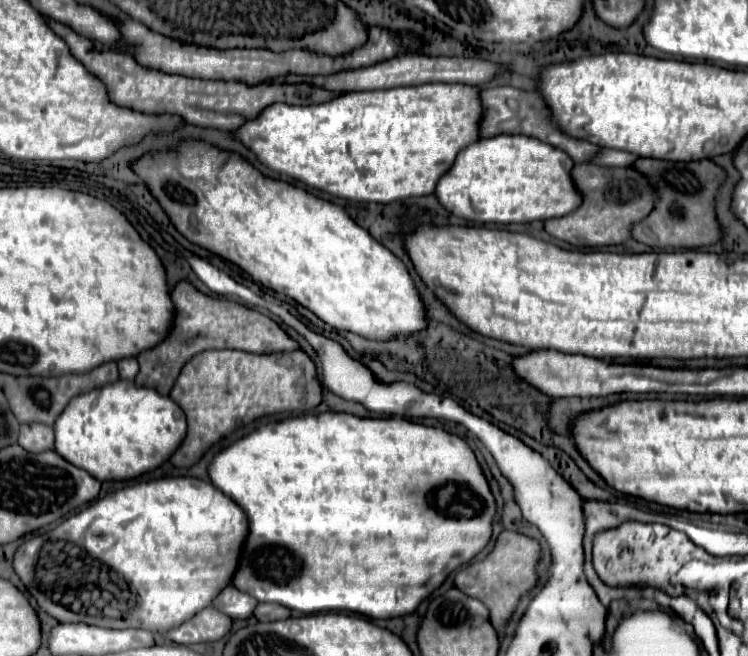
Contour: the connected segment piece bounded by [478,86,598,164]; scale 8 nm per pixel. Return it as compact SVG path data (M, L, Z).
M500 86L500 88L482 90L478 98L480 98L480 104L482 104L482 118L478 122L480 138L490 138L490 136L498 136L498 134L532 136L536 140L552 144L554 148L564 150L576 164L588 162L592 158L592 154L598 150L598 146L594 146L590 142L574 140L574 138L566 136L554 122L550 122L550 118L548 118L550 114L548 114L546 106L542 104L542 98L538 96L538 92L518 90L518 88L510 88L510 86Z

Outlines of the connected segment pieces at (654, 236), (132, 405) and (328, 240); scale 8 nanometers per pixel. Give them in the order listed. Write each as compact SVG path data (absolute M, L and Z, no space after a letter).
M640 158L634 162L644 176L648 176L650 186L656 192L656 202L652 212L638 224L632 226L632 238L636 242L648 244L652 248L702 248L720 240L718 222L714 216L714 194L720 188L724 172L712 160L688 162L688 182L686 182L686 162L666 162L654 158Z
M116 380L114 384L94 388L82 396L74 396L70 404L54 422L54 448L56 452L76 464L78 468L94 474L98 480L128 480L148 470L158 468L178 448L186 434L186 416L182 408L170 398L150 388L138 388L132 380Z
M184 142L178 146L176 152L168 152L168 154L154 154L154 156L148 156L148 158L142 158L134 164L134 170L136 174L148 184L150 192L158 198L158 202L162 204L162 208L166 210L166 214L170 216L170 220L174 222L174 226L178 228L178 232L182 232L190 242L234 262L236 266L240 266L244 272L248 272L258 284L266 286L266 288L272 288L274 292L280 292L280 294L286 294L290 296L292 300L296 300L298 304L302 304L304 308L308 308L312 314L316 314L322 322L330 324L332 328L336 330L348 330L348 332L354 332L366 340L376 340L376 342L386 342L386 340L394 340L398 336L412 336L412 334L420 334L428 328L428 308L416 288L416 284L412 282L412 276L410 272L406 270L406 266L402 264L400 258L396 258L386 246L382 246L378 240L372 238L372 234L364 228L360 228L340 206L328 202L328 200L322 200L322 198L316 198L312 194L308 194L306 190L302 188L296 188L296 186L290 186L286 182L280 182L280 180L270 180L270 178L264 178L258 170L254 170L248 162L244 162L240 156L232 154L232 152L222 152L218 148L212 148L208 144L202 144L202 142Z

